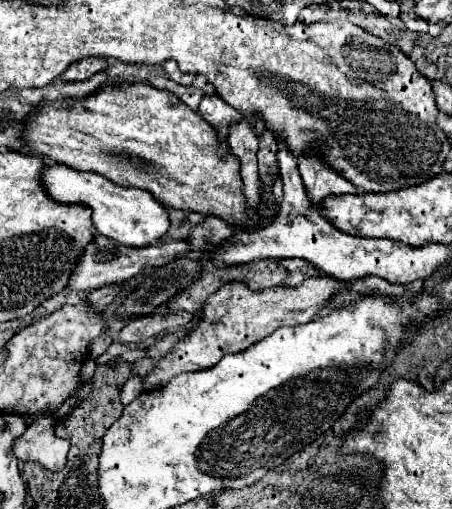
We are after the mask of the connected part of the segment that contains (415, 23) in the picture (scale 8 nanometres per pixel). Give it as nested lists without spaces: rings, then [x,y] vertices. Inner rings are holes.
[[[400,16],[402,22],[408,26],[408,30],[414,30],[414,32],[428,32],[428,22],[422,20],[422,18],[414,18],[414,16]]]

